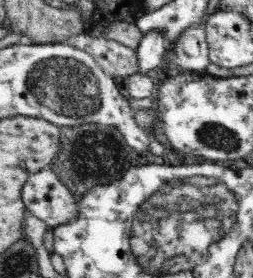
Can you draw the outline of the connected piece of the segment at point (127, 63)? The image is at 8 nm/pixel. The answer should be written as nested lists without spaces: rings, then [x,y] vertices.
[[[85,33],[71,36],[69,44],[87,51],[95,62],[112,78],[127,78],[139,73],[136,49],[115,40],[92,38]]]

